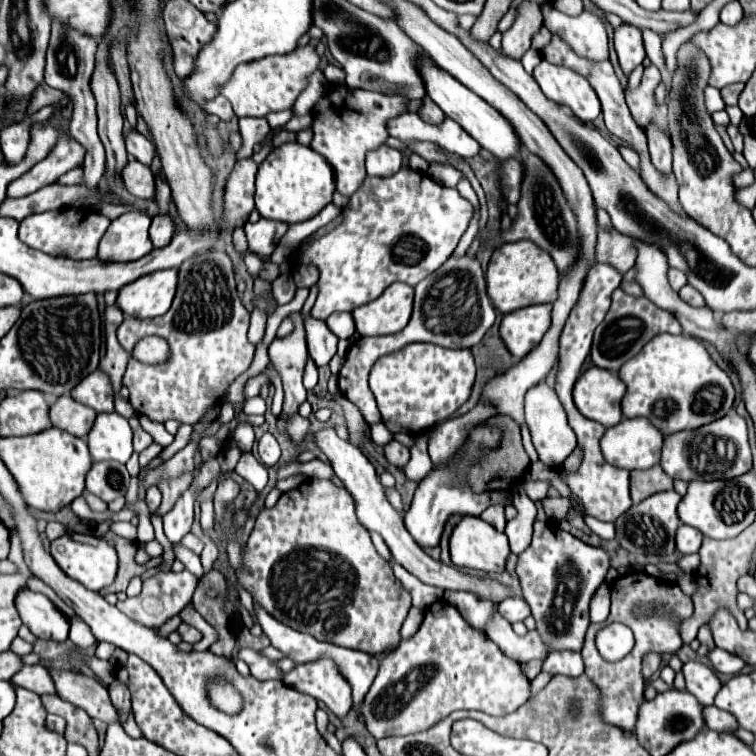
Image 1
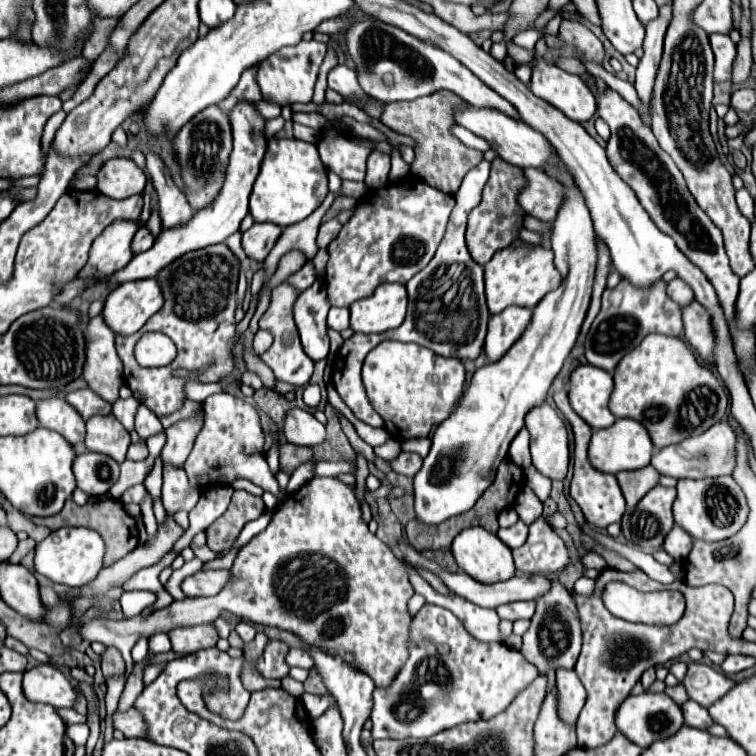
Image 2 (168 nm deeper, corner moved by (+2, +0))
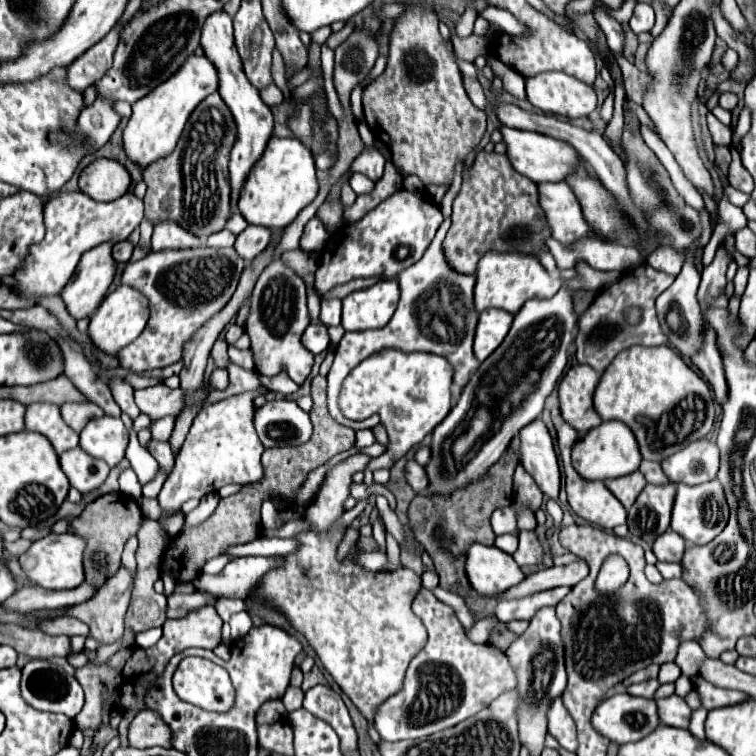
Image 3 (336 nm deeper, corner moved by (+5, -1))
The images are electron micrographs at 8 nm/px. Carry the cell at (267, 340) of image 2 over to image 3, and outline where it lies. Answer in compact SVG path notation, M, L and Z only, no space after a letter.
M230 348L228 354L230 354L230 360L232 360L236 366L240 366L240 368L244 368L244 370L254 370L254 362L252 362L252 352L250 352L250 350Z

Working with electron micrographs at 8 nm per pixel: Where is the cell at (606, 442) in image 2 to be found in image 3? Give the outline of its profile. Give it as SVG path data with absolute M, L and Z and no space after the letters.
M602 422L586 432L572 448L572 466L586 480L608 480L632 474L642 462L636 438L624 422Z

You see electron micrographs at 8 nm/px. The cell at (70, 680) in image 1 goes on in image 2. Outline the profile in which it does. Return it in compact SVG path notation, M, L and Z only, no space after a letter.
M133 707L125 713L115 711L111 721L113 721L113 727L123 731L125 737L145 737L145 721L143 721L141 713Z

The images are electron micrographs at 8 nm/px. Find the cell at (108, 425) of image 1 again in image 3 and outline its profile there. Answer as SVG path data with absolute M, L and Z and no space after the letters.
M114 416L94 418L80 432L80 448L98 460L104 460L110 468L124 458L126 446L128 430L124 422Z

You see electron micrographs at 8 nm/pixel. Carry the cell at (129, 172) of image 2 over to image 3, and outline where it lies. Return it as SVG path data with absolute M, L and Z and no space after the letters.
M100 158L88 164L78 180L80 190L98 202L108 202L124 196L130 184L132 182L126 168L120 162L108 158Z

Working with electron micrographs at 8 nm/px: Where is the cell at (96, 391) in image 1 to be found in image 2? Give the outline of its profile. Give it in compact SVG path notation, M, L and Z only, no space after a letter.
M89 387L67 393L65 399L69 405L73 405L81 413L83 419L89 419L93 415L109 415L111 413L111 405L105 399L101 399L97 393L93 393Z

